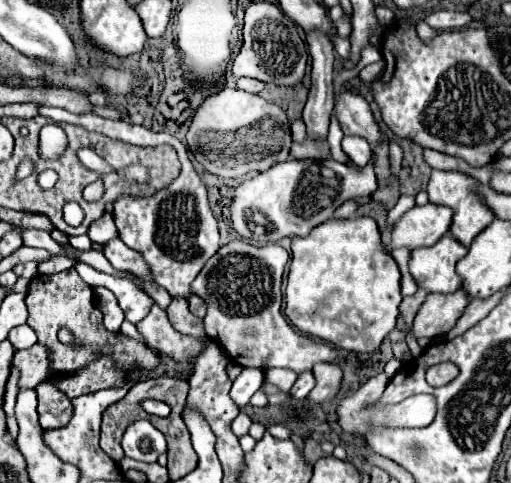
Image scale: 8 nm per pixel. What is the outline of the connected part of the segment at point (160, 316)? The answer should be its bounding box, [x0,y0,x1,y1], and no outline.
[136,304,210,364]

